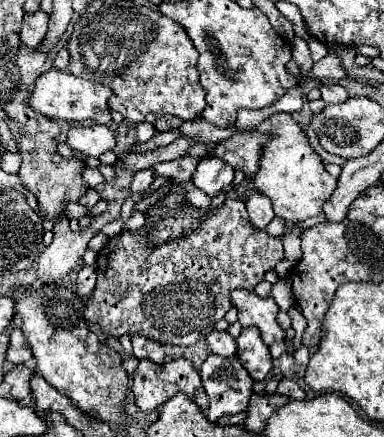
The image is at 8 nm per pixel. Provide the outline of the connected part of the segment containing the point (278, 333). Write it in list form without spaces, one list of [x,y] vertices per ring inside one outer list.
[[[235,289],[231,293],[231,303],[239,311],[239,323],[243,327],[255,325],[261,331],[265,345],[283,341],[285,331],[275,321],[279,307],[275,305],[273,297],[259,297],[253,291]]]

